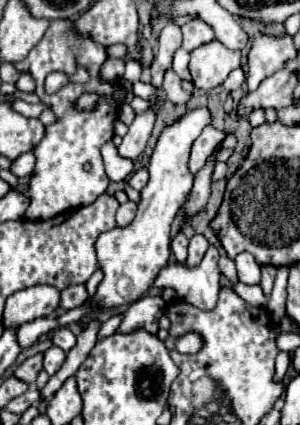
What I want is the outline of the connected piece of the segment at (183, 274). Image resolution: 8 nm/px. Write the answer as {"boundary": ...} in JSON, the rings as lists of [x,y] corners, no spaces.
{"boundary":[[[209,246],[205,258],[195,268],[185,268],[185,264],[175,262],[165,266],[155,278],[155,288],[173,288],[179,300],[193,304],[201,310],[213,310],[217,304],[217,294],[221,290],[221,272],[217,268],[219,252]]]}

